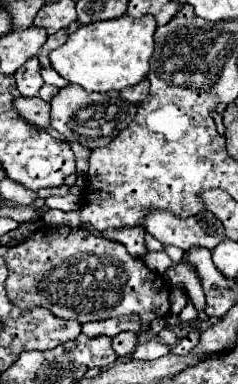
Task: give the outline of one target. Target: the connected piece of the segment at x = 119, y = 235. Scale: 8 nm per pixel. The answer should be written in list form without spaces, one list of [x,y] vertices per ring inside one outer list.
[[[134,226],[134,228],[110,228],[110,232],[94,232],[92,228],[84,228],[84,230],[88,230],[90,234],[96,234],[96,236],[102,236],[106,240],[124,244],[128,248],[130,256],[134,256],[134,258],[144,258],[146,256],[144,228],[140,228],[140,226]]]

